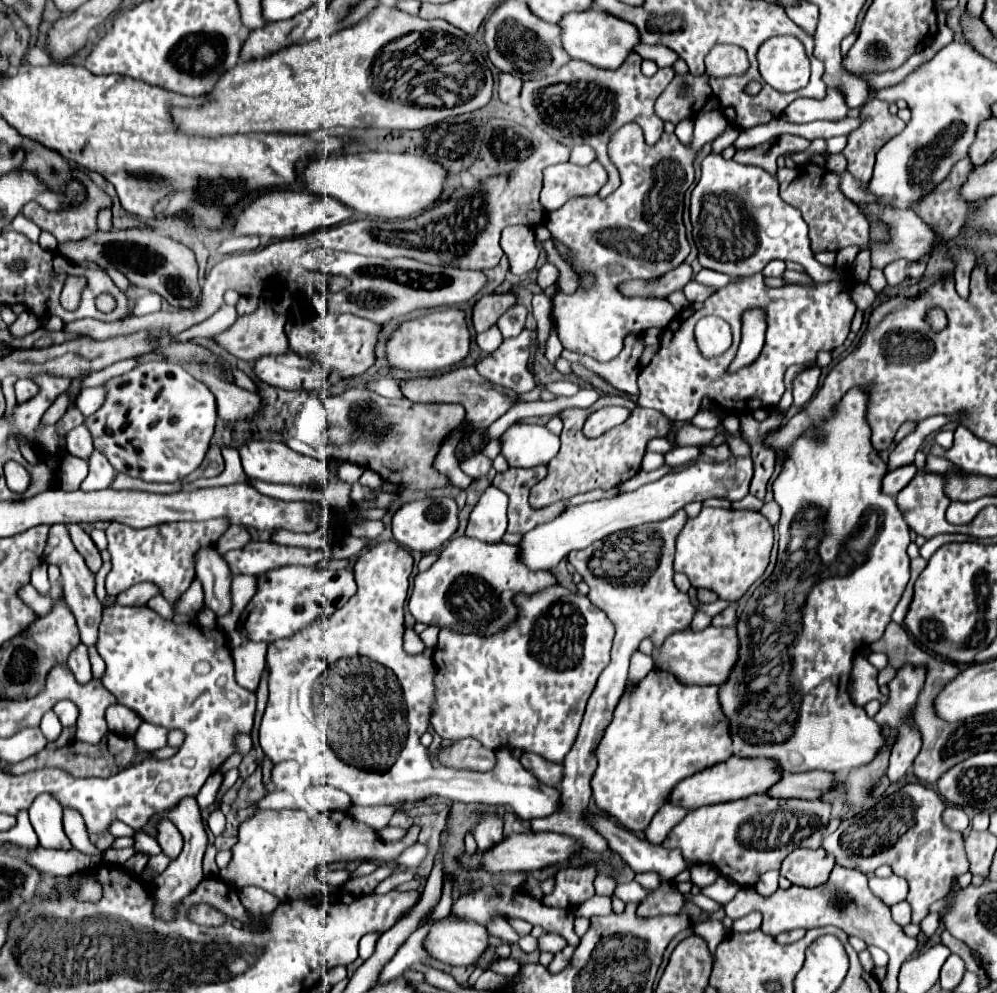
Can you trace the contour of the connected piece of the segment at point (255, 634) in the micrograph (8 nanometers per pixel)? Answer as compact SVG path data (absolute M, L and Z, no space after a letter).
M275 567L273 571L257 575L257 593L251 603L245 607L239 619L239 631L245 639L255 643L273 643L277 639L289 639L301 627L309 627L309 623L317 623L327 615L333 615L339 607L343 607L357 593L357 583L353 579L351 569L317 569L317 567Z

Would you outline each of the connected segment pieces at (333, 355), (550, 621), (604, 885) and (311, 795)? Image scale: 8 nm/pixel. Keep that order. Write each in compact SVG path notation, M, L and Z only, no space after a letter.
M314 303L317 319L313 321L291 321L289 319L289 349L301 357L313 359L321 363L331 377L353 377L365 373L373 361L373 349L377 343L379 327L367 319L355 317L351 313L333 313L327 305L328 311L318 311Z
M563 585L549 587L533 597L517 595L515 603L521 607L519 621L501 635L459 635L447 627L439 631L439 643L433 651L437 693L431 725L443 739L475 737L487 749L519 747L561 763L579 731L579 719L585 713L587 699L593 693L601 671L609 665L613 625L587 597L569 591Z
M597 875L597 879L595 879L595 891L597 891L597 895L611 895L615 885L617 885L615 879L609 877L609 875Z
M319 785L319 787L311 787L307 791L307 803L311 807L315 807L317 811L335 811L339 807L351 807L351 799L347 793L329 787L329 785Z

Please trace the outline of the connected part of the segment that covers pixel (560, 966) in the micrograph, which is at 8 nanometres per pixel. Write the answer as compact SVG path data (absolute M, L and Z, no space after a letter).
M567 945L563 951L559 951L555 955L555 959L551 961L551 973L561 973L569 965L569 959L573 957L573 951L575 951L575 947L571 947L571 945Z

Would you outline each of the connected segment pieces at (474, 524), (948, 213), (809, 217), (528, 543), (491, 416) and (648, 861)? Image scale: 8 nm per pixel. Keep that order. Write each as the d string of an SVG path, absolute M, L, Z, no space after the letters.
M489 485L479 497L467 523L467 535L487 543L499 543L507 533L507 505L503 491Z
M961 159L951 175L913 207L921 219L925 219L935 231L941 231L945 241L961 233L969 209L975 207L975 203L965 203L965 199L961 199L961 183L969 179L969 171L973 171L971 159Z
M807 163L807 167L799 165L793 169L779 169L777 181L781 185L781 199L803 213L803 219L809 225L813 253L839 251L849 245L865 247L865 243L869 241L869 237L865 237L865 217L859 209L849 209L849 203L853 201L847 199L839 189L841 179L837 173L829 171L823 165Z
M731 455L727 461L703 461L697 459L695 463L683 467L681 471L675 469L661 477L659 481L647 483L635 491L621 493L609 499L599 499L593 503L583 503L577 507L569 507L559 517L555 517L549 523L543 523L529 533L525 533L521 547L521 559L525 559L525 565L533 571L539 569L553 569L565 555L569 555L573 549L585 549L591 543L603 539L605 535L611 535L615 531L631 529L643 523L661 521L671 515L675 515L679 509L693 501L707 501L711 497L739 501L749 493L749 485L753 479L753 459L747 457L735 457Z
M459 367L441 377L413 379L401 381L401 391L409 401L427 401L427 403L459 403L465 407L465 419L461 423L461 431L471 431L479 427L489 427L495 419L505 415L513 405L517 405L517 393L505 387L497 387L489 383L485 377L477 375L475 367Z
M589 813L589 823L601 831L601 837L607 839L609 849L619 853L621 859L635 871L655 871L661 875L663 881L671 881L677 873L681 873L687 863L681 857L681 851L665 849L661 845L653 845L647 839L635 837L631 831L619 827L611 819L599 815L599 813Z

